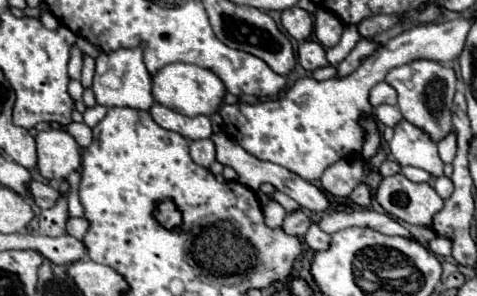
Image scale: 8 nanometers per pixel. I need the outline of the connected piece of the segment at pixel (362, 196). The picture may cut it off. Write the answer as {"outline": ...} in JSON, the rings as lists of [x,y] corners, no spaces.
{"outline":[[[360,183],[360,185],[352,191],[350,203],[354,203],[354,205],[368,205],[368,203],[370,203],[370,189],[368,189],[366,183]]]}

